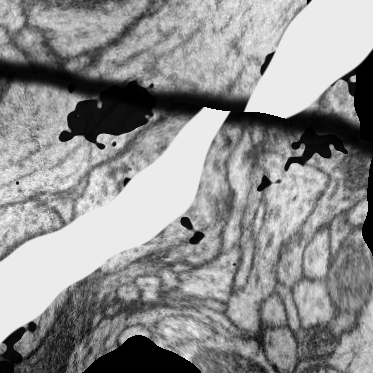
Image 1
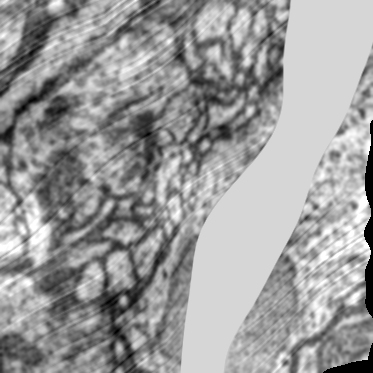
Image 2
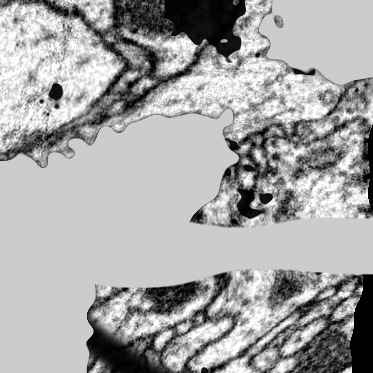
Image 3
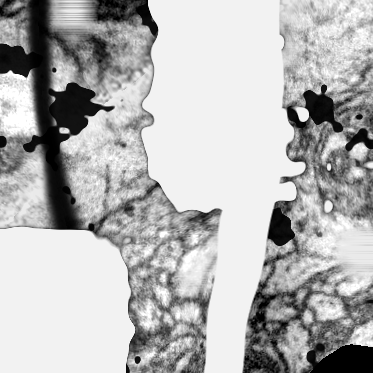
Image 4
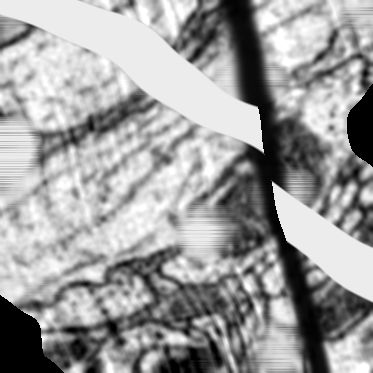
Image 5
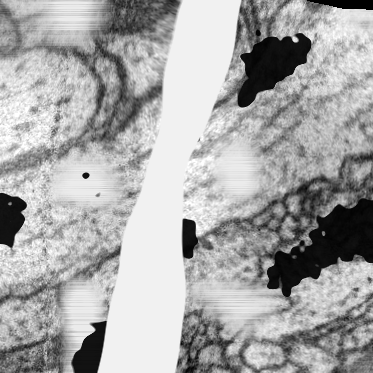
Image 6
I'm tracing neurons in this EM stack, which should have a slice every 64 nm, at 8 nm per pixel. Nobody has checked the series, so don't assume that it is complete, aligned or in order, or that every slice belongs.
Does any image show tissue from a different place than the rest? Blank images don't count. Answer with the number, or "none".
2

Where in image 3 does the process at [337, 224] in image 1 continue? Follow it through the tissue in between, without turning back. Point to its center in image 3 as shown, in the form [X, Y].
[347, 309]

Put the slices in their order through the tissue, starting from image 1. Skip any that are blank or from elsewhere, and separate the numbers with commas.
1, 4, 6, 3, 5

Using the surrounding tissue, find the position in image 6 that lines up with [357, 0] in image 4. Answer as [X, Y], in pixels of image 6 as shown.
[360, 38]

